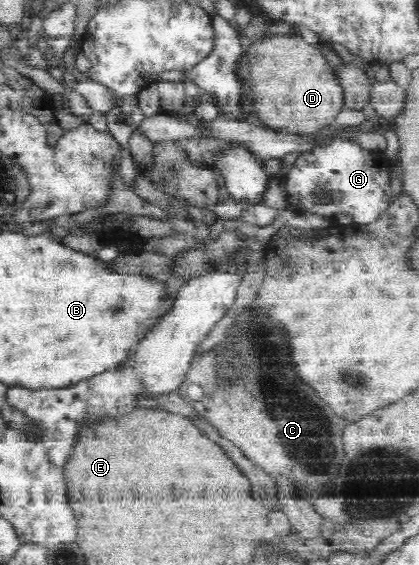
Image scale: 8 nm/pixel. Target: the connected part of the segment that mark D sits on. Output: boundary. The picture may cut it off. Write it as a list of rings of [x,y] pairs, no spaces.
[[[294,34],[271,35],[254,42],[246,50],[246,70],[250,74],[250,94],[252,95],[252,110],[261,124],[269,126],[276,132],[297,135],[308,135],[332,125],[344,109],[344,99],[341,87],[335,78],[332,66],[322,56],[319,46],[305,42],[303,38]]]

